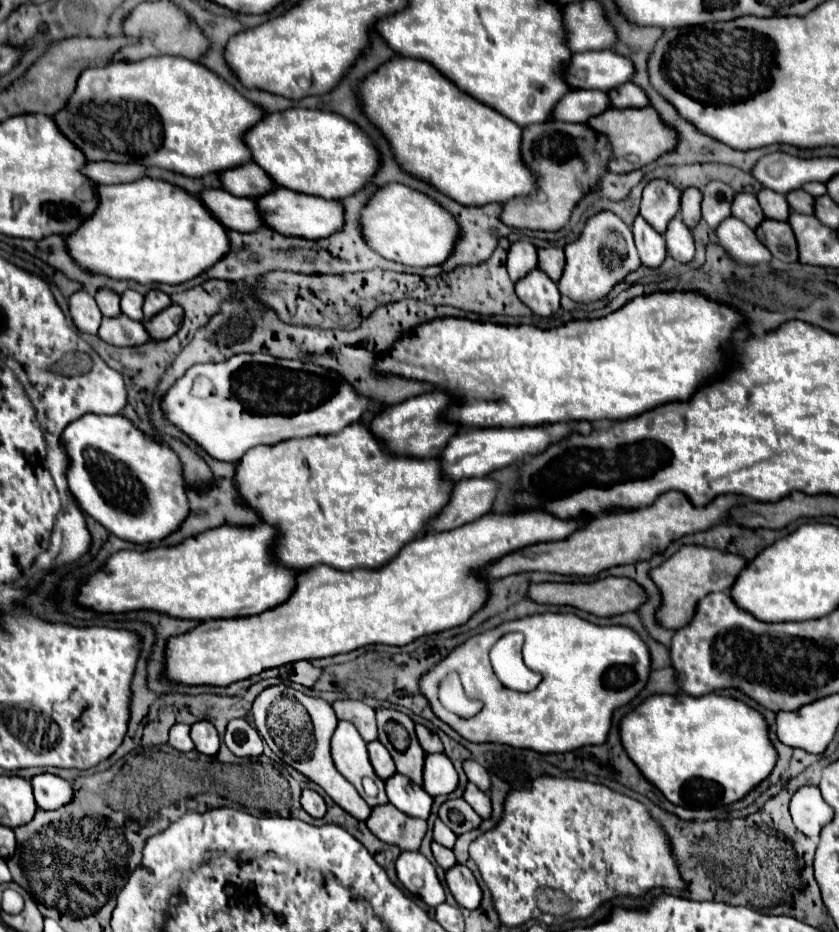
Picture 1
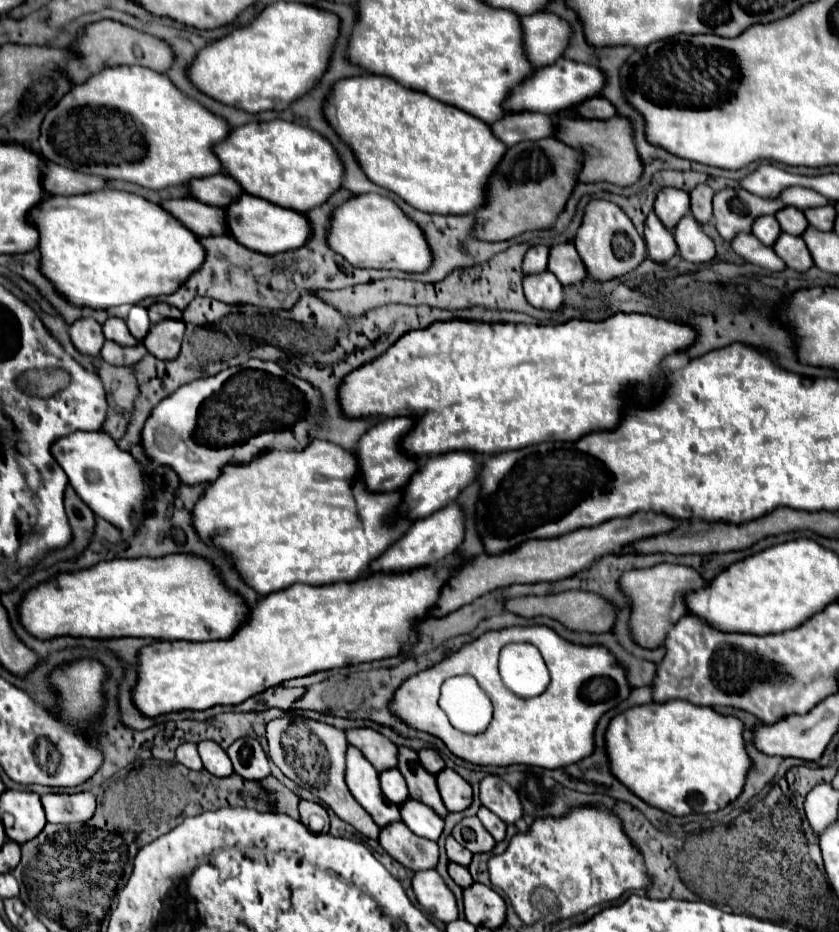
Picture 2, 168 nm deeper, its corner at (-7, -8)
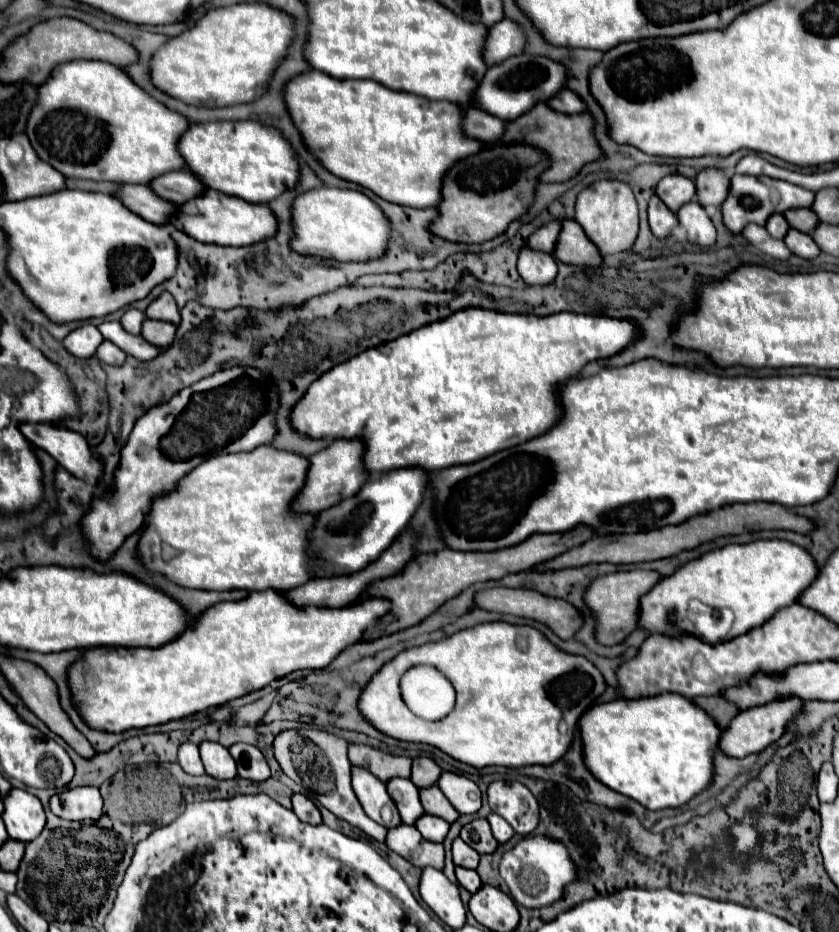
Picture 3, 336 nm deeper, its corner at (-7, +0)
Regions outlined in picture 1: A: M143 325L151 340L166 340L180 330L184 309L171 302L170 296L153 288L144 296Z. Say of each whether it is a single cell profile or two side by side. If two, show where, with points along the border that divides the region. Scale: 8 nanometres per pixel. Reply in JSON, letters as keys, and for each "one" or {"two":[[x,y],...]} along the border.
{"A":{"two":[[172,303],[151,318],[144,320]]}}

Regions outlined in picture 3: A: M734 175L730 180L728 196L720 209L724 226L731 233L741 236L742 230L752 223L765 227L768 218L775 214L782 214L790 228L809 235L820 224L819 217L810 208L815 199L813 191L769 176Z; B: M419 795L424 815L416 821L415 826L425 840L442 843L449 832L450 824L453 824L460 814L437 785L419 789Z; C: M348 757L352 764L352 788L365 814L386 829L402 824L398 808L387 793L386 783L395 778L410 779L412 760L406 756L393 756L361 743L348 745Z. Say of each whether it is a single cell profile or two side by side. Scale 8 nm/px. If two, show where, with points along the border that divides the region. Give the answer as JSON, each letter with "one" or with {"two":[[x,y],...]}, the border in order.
{"A":{"two":[[809,208],[793,207],[782,215]]},"B":{"two":[[424,813],[441,817],[449,824]]},"C":{"two":[[352,766],[356,765],[366,768],[385,783]]}}

